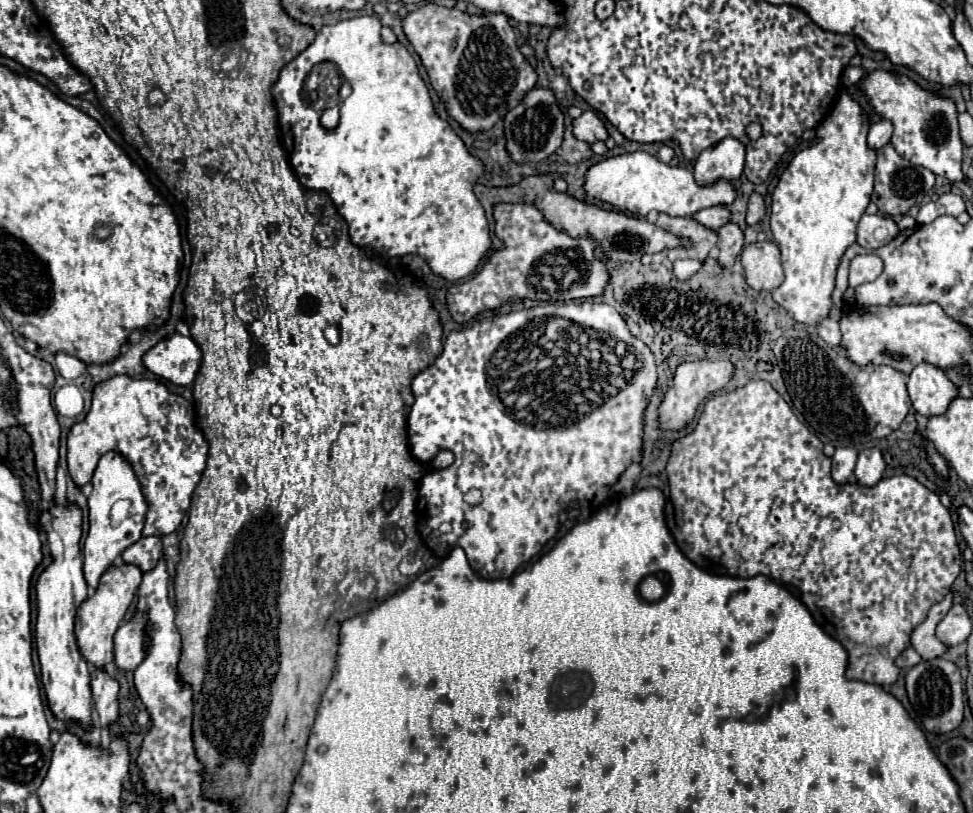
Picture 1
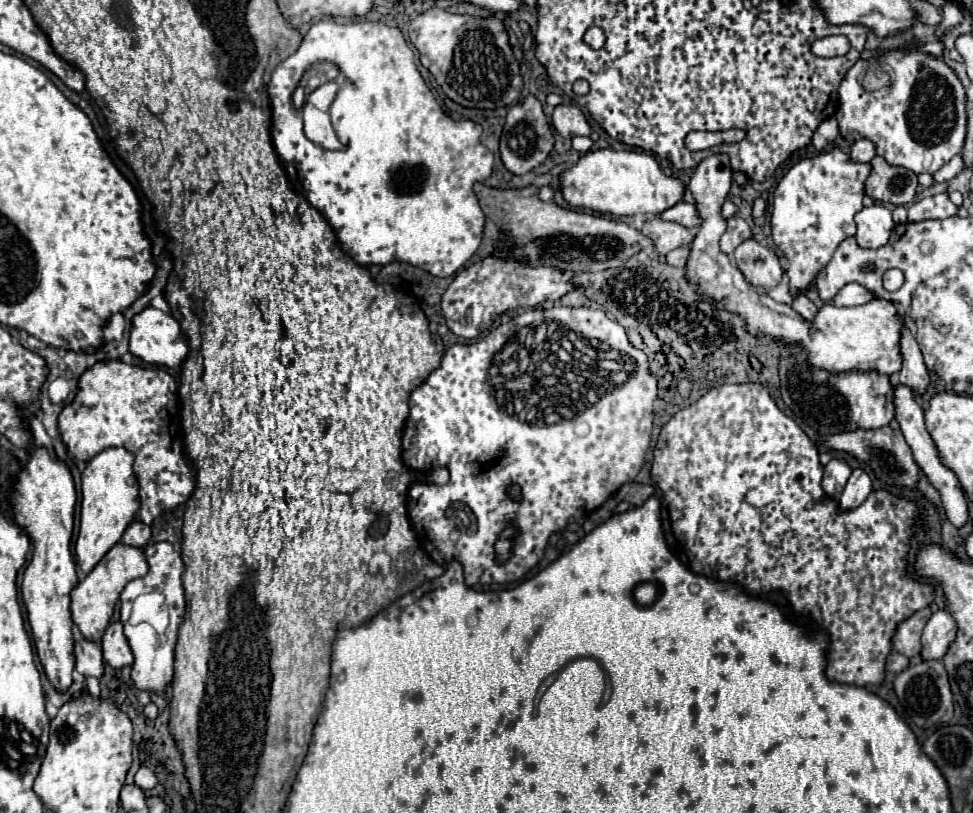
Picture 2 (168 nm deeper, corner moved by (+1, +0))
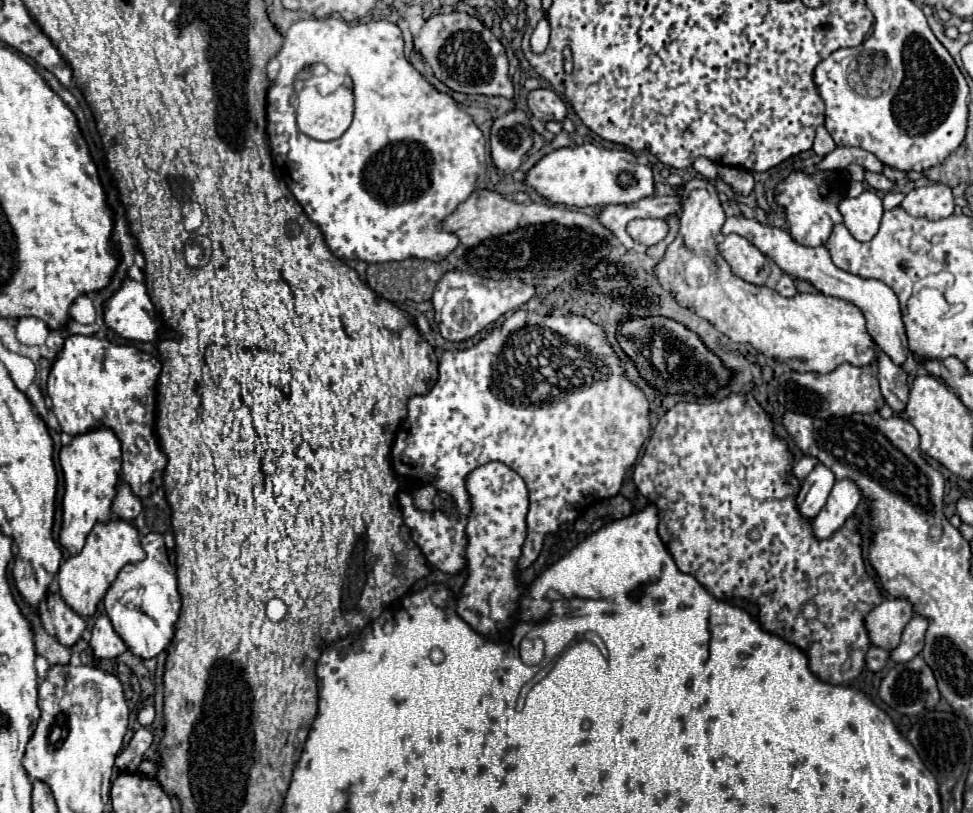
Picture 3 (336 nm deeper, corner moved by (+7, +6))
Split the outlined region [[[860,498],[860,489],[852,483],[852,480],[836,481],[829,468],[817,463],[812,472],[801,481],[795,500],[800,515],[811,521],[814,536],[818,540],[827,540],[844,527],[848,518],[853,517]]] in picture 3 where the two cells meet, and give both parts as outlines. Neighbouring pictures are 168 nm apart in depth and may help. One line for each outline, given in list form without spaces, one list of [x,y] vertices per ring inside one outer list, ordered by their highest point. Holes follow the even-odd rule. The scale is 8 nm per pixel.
[[[817,463],[812,472],[801,481],[796,496],[796,506],[800,515],[813,521],[826,505],[829,494],[836,483],[833,472]]]
[[[852,480],[836,481],[828,501],[818,516],[811,521],[812,533],[818,540],[827,540],[844,527],[848,518],[853,517],[861,498],[860,489]]]

